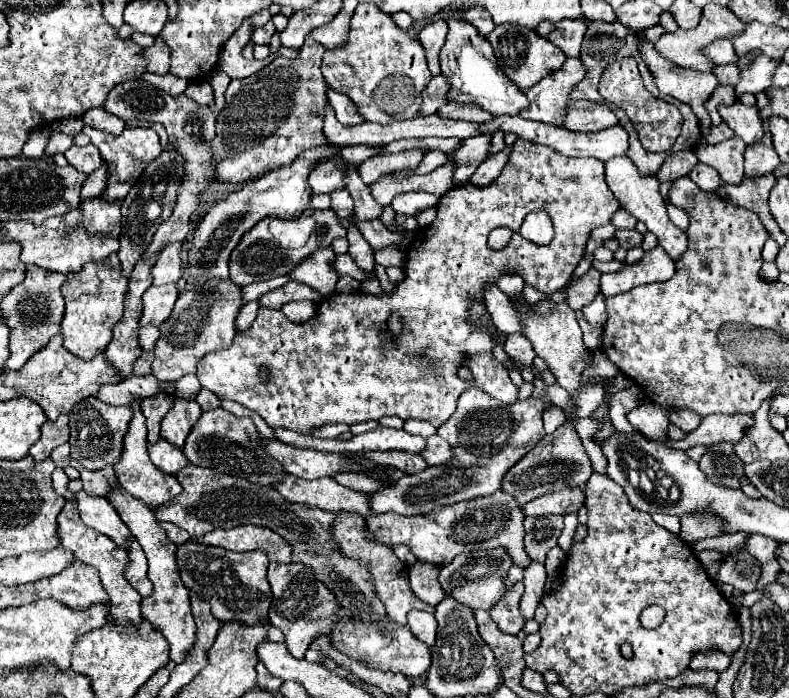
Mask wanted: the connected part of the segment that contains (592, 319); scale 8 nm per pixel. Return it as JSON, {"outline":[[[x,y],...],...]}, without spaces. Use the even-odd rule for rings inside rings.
{"outline":[[[599,293],[599,295],[595,297],[595,301],[583,309],[583,315],[585,315],[585,319],[587,319],[587,321],[589,321],[593,327],[597,327],[597,329],[603,329],[605,323],[607,323],[605,297]]]}

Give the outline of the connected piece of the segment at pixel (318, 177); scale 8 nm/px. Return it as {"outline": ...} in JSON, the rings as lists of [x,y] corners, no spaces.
{"outline":[[[323,161],[315,165],[315,171],[309,173],[309,185],[313,193],[331,193],[343,187],[343,171],[335,167],[331,161]]]}

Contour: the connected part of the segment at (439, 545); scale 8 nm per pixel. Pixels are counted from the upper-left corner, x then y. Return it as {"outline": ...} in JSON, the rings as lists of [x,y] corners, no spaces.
{"outline":[[[495,491],[489,497],[461,501],[451,507],[435,509],[433,513],[427,515],[413,515],[413,517],[403,517],[397,513],[371,515],[367,519],[367,529],[373,533],[377,543],[391,547],[407,545],[419,561],[427,561],[431,565],[439,567],[447,565],[459,553],[505,547],[507,553],[511,555],[513,565],[525,569],[531,563],[531,559],[523,549],[523,519],[525,517],[515,499],[509,493]]]}

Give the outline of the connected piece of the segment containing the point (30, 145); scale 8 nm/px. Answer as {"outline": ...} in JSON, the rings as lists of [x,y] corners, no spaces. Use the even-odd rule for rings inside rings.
{"outline":[[[41,127],[41,131],[39,129],[35,129],[33,133],[31,133],[31,137],[29,137],[29,141],[27,141],[27,145],[23,147],[23,155],[37,155],[37,157],[43,157],[43,149],[45,149],[45,145],[47,145],[47,139],[49,139],[49,127]]]}

